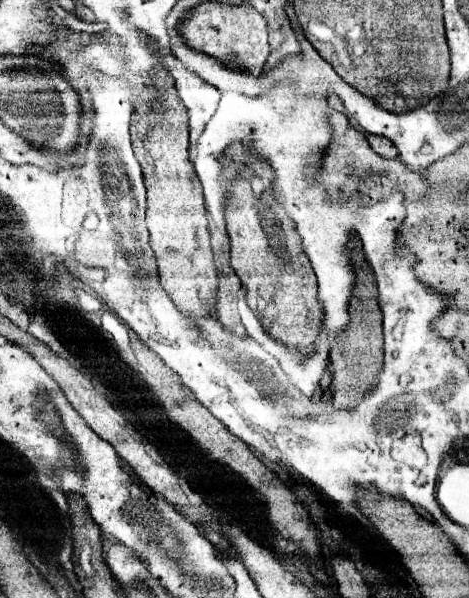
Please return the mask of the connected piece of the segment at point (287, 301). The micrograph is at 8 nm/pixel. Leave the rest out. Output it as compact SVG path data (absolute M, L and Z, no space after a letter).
M255 163L231 187L227 207L231 267L247 289L247 305L261 321L265 333L303 355L313 355L315 339L323 329L325 309L317 297L317 279L301 247L301 237L289 221L287 211L273 201L271 185L271 169Z

